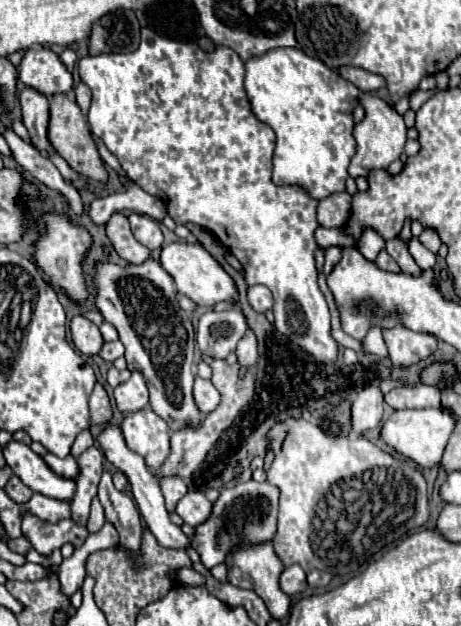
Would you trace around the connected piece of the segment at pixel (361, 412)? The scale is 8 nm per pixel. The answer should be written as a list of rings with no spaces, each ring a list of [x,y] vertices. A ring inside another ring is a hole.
[[[370,384],[362,388],[356,398],[352,400],[352,424],[354,432],[362,434],[364,430],[376,428],[382,418],[382,406],[384,406],[384,394],[380,386]]]

